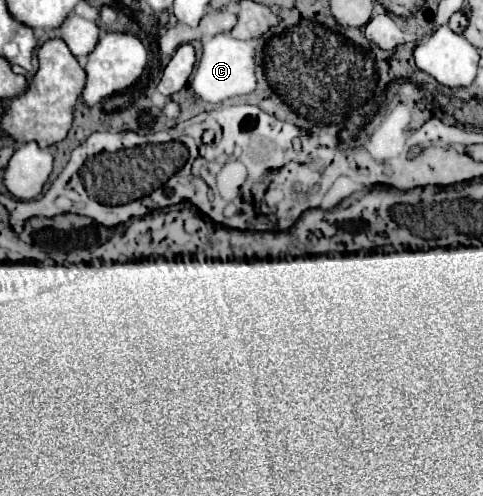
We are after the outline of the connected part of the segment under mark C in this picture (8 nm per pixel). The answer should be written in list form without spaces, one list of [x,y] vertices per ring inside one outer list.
[[[217,34],[213,38],[203,40],[203,56],[195,74],[191,76],[193,92],[211,104],[219,104],[227,98],[249,94],[257,88],[257,62],[255,62],[255,48],[249,42],[237,40],[229,34]]]

